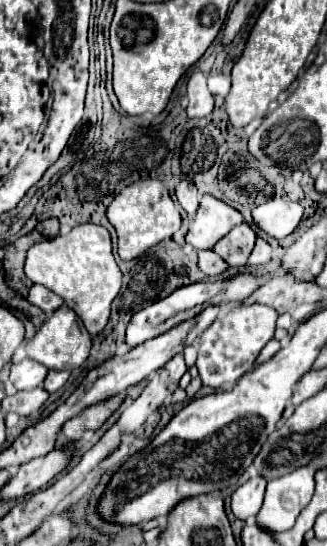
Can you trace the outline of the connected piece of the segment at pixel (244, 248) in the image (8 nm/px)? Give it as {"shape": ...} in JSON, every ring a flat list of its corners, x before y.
{"shape":[[239,224,231,234,221,238,215,246,213,252,219,254,231,268,239,268,247,262,251,250,255,244,255,230,249,224]]}

